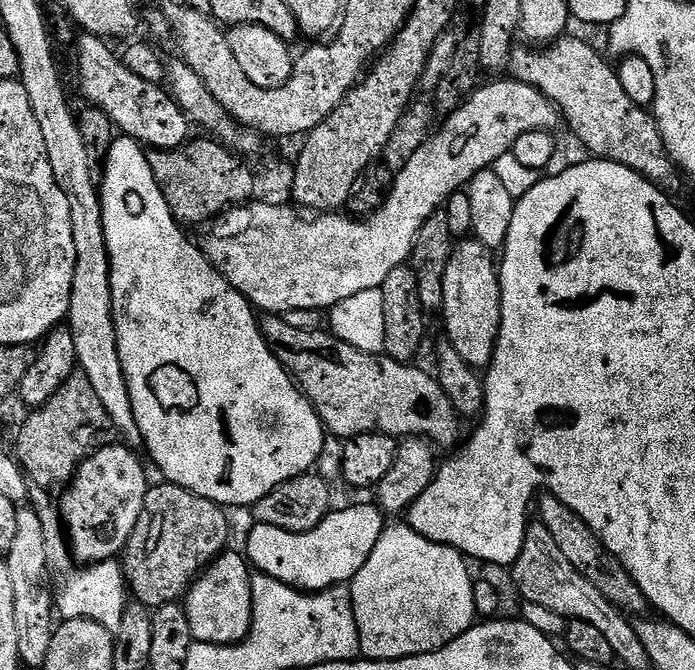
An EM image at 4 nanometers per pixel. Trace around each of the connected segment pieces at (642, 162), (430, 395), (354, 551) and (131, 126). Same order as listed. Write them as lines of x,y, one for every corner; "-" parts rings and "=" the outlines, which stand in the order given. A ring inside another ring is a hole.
565,34
559,40
552,41
543,50
537,50
532,46
513,47
510,57
511,79
521,80
530,86
534,86
546,98
550,98
556,107
560,109
566,128
580,139
580,144
585,148
585,153
595,159
610,160
616,164
624,165
635,170
640,176
644,176
661,191
674,192
679,184
679,176
676,164
665,150
664,139
661,136
659,121
643,106
633,102
633,99
622,87
619,71
594,48
591,48
584,40
579,40
573,34
=
280,314
265,315
260,320
260,333
264,335
264,340
278,362
295,380
297,388
312,403
331,435
333,432
339,438
351,438
367,432
381,432
383,436
393,438
423,438
441,449
444,447
452,450
457,447
461,417
431,371
423,372
422,369
415,368
415,363
392,360
383,354
367,356
362,350
337,340
331,331
290,326
290,322
286,322
=
375,503
337,507
309,532
287,532
278,526
253,523
248,532
246,559
261,576
269,576
302,592
325,592
327,588
347,585
362,570
370,550
386,527
385,513
=
80,34
76,40
76,84
80,87
81,94
88,99
85,101
91,107
103,110
123,135
135,140
145,149
170,150
171,148
184,147
190,140
190,135
188,136
190,121
183,110
176,105
176,99
172,97
171,91
167,87
161,86
157,81
147,80
134,74
134,70
126,67
119,55
115,56
108,49
108,44
109,41
103,36

